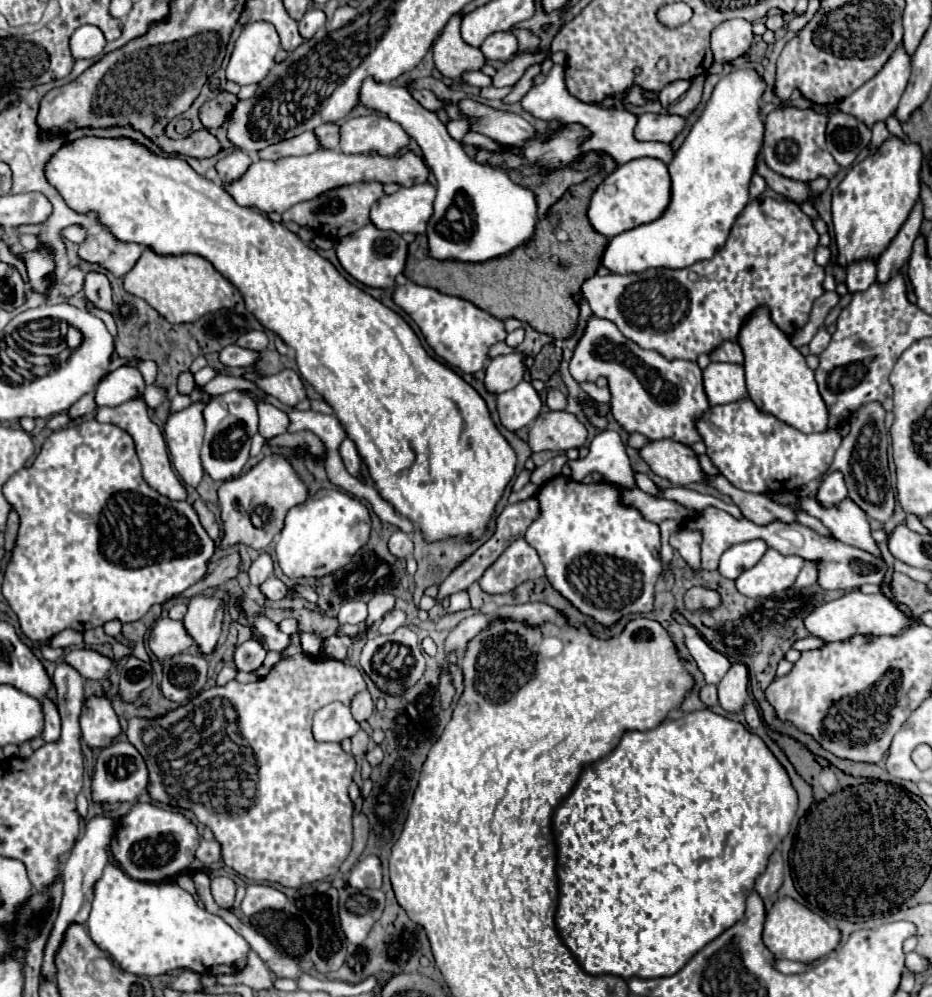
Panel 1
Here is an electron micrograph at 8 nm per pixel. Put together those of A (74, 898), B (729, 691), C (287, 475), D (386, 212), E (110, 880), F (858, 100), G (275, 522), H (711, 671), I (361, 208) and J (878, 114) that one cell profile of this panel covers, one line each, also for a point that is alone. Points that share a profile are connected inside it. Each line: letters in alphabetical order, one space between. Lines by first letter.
A
B
C G
D
E
F J
H
I

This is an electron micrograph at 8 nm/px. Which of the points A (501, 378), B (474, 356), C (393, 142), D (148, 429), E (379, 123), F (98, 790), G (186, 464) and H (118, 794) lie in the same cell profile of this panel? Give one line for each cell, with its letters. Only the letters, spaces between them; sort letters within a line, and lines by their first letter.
A
B
C E
D
F H
G

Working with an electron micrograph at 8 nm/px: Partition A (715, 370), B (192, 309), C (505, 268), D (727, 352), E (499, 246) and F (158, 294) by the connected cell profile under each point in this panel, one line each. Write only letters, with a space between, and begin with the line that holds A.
A
B F
C
D
E

